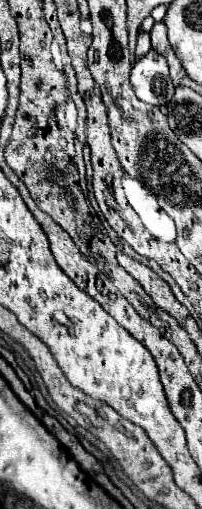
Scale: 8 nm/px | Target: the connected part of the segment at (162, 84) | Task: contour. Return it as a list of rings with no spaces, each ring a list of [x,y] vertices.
[[[150,49],[132,65],[130,85],[140,101],[156,107],[166,105],[174,93],[174,85],[168,75],[168,65],[164,57],[154,49]]]

